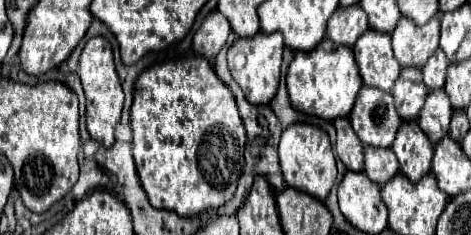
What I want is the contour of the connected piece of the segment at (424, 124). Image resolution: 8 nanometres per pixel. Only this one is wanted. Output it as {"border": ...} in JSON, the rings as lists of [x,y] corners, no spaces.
{"border":[[[443,89],[429,91],[427,101],[419,113],[419,125],[429,135],[431,143],[435,145],[449,133],[449,121],[451,121],[453,107],[449,103],[449,97]]]}

